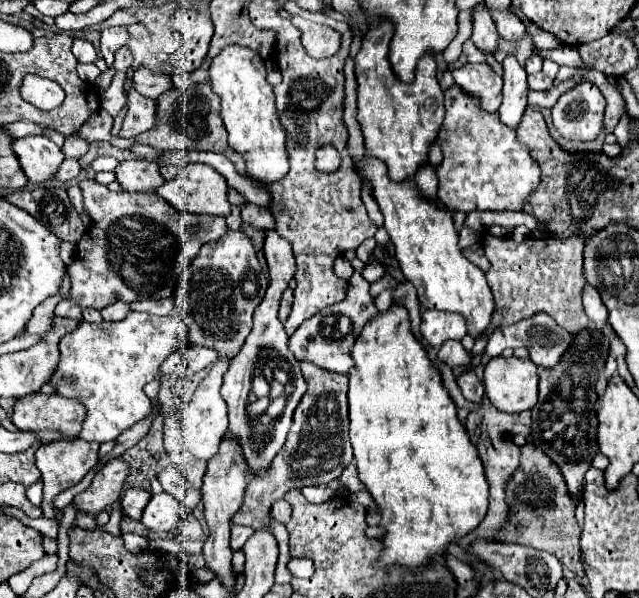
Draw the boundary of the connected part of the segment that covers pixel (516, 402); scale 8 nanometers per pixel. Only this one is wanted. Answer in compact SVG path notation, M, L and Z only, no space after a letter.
M493 357L485 367L485 395L503 413L521 413L537 403L537 367L531 359Z

